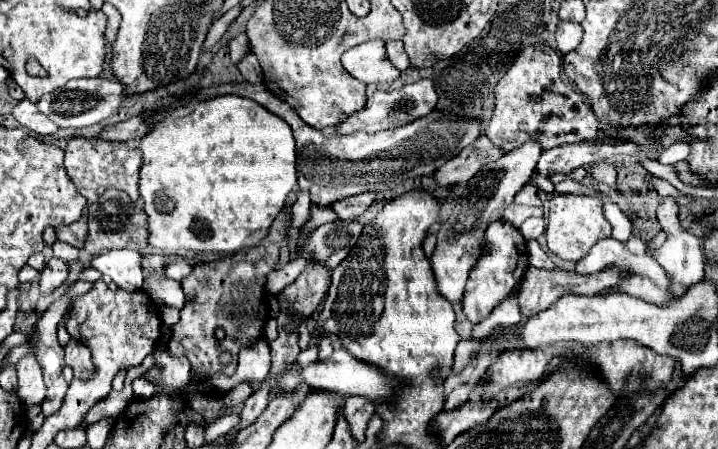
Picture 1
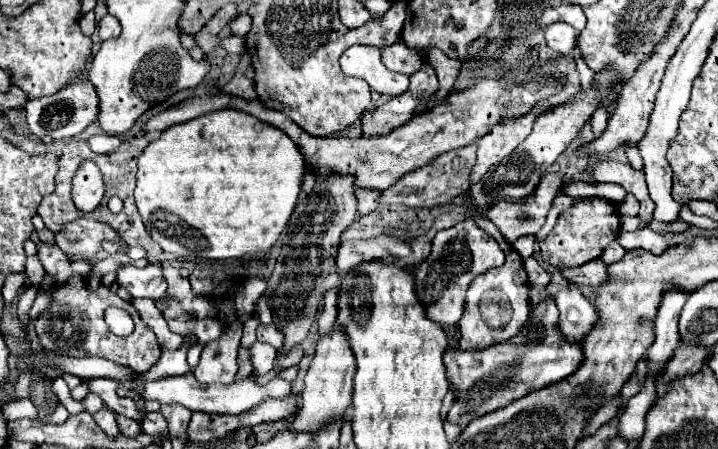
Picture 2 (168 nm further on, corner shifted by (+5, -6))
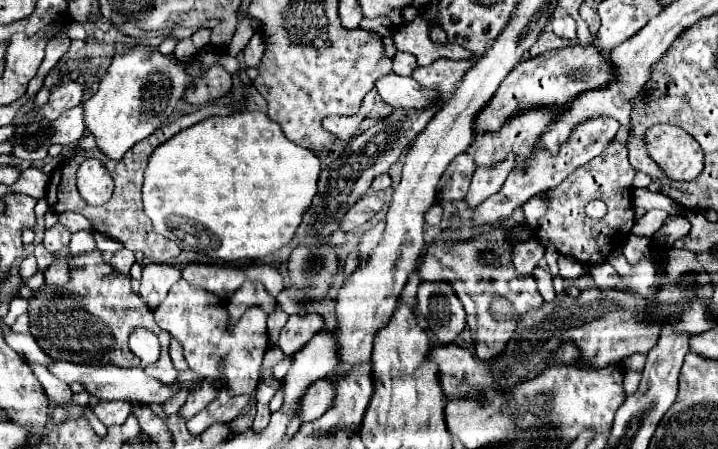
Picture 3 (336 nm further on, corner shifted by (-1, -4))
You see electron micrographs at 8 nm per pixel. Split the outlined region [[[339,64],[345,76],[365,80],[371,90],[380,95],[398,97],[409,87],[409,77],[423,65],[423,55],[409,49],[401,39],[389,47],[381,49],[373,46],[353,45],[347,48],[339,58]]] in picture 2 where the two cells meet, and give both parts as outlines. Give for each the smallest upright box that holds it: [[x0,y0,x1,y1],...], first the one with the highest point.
[[379,39,423,76],[339,46,409,96]]

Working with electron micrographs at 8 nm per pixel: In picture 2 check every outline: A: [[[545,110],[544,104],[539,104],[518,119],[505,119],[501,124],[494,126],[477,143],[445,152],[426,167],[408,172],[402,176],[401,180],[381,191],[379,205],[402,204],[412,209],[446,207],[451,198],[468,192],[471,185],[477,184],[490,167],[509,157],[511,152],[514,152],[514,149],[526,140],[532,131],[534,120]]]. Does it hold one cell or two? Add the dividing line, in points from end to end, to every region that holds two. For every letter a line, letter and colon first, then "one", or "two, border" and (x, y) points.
A: two, border (477, 143), (476, 159), (469, 174), (469, 182), (471, 184)

